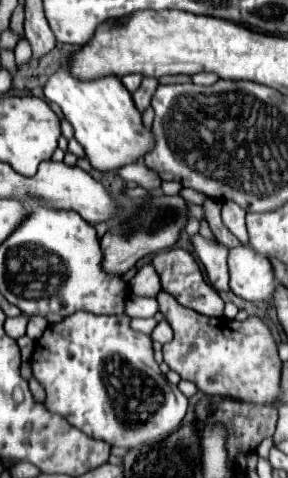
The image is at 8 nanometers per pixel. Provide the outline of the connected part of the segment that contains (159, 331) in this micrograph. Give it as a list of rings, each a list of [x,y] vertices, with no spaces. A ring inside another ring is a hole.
[[[162,320],[162,322],[154,328],[154,332],[152,332],[152,340],[160,342],[160,344],[170,342],[170,340],[172,340],[172,328]]]

